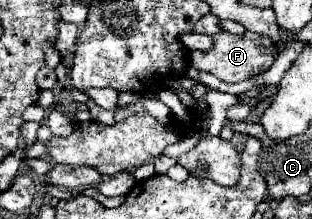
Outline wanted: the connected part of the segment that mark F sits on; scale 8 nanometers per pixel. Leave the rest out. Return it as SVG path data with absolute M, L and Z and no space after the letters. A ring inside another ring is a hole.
M220 32L214 36L214 48L208 52L194 50L190 52L190 66L194 66L200 72L210 72L222 82L234 84L242 82L250 76L256 76L258 72L266 72L276 58L276 46L268 36L256 34L256 32L244 32L242 36L234 36L228 32Z

